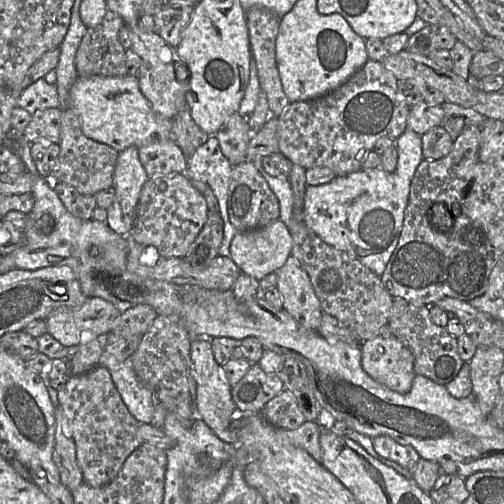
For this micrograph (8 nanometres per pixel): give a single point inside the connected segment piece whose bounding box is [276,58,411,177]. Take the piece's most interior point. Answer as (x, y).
(337, 130)

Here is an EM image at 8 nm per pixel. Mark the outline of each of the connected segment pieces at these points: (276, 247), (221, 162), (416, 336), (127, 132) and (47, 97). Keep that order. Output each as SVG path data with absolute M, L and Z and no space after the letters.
M278 219L260 228L237 231L230 244L230 257L241 273L259 281L284 265L291 255L292 245L293 240L288 227Z
M211 135L208 140L203 145L199 146L192 155L187 156L187 167L185 170L186 176L189 179L201 180L208 184L218 200L221 216L227 216L228 214L228 190L233 167L234 166L222 153L218 138L214 135Z
M394 297L387 325L393 336L411 351L417 375L425 376L444 386L457 376L464 364L458 353L457 339L445 327L438 326L431 320L428 306Z
M78 76L70 90L70 107L78 113L85 136L118 152L130 146L140 147L154 140L172 137L172 120L164 119L153 111L140 90L137 76Z
M55 70L25 88L17 101L17 107L25 109L30 114L41 109L59 108Z

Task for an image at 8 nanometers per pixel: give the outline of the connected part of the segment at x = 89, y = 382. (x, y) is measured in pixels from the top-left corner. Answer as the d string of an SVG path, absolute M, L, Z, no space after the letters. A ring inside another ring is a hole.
M101 365L82 375L70 376L65 387L58 391L58 400L76 446L76 459L84 482L94 488L108 485L129 455L143 444L137 431L139 421L124 405L109 370Z

